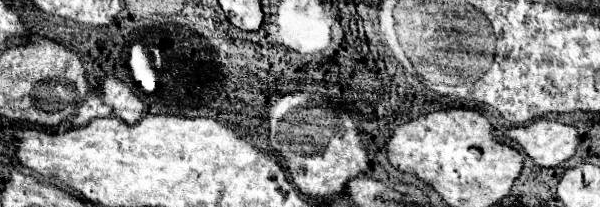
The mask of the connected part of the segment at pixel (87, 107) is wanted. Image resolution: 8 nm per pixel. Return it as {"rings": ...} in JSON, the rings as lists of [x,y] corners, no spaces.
{"rings":[[[91,98],[73,116],[73,126],[83,126],[95,118],[101,118],[101,116],[111,116],[111,108],[107,104],[103,104],[99,98]]]}

